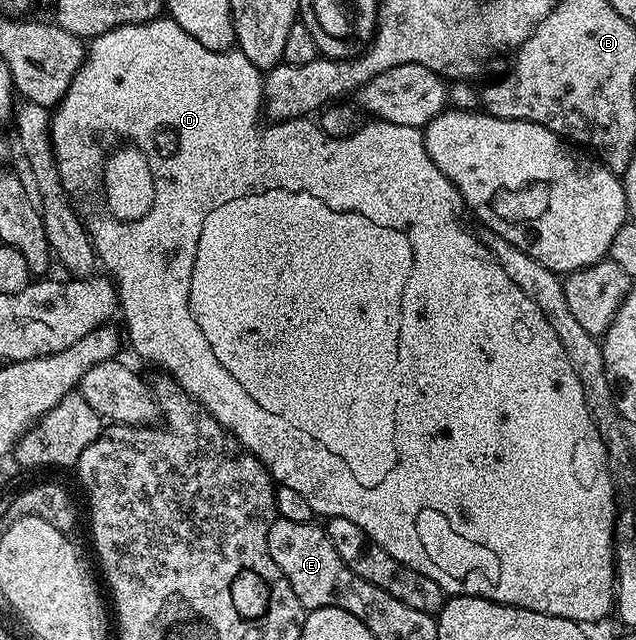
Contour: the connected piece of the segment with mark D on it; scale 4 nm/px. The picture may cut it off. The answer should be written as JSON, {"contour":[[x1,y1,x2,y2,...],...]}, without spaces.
{"contour":[[162,16,162,17,159,17,159,18,156,18,156,19,155,19,155,20,151,20,151,21,150,21,150,22,144,22,144,23,143,23,143,24,131,24,131,25,130,25,130,26,120,26,120,27,119,27,119,28,115,28,115,29,114,29,114,30,112,30,112,31,111,31,111,32,103,32,103,33,102,33,102,34,100,34,100,36,99,36,99,37,97,37,97,38,95,38,95,39,92,39,92,41,90,41,90,42,89,42,89,43,88,43,88,46,87,46,87,49,86,49,86,51,85,51,85,60,84,60,84,62,82,62,82,63,81,63,81,66,80,66,80,68,78,68,78,69,77,69,77,71,76,71,76,72,75,72,75,80,71,80,71,88,67,88,67,92,66,92,66,93,65,93,65,98,64,98,64,99,63,99,63,100,62,100,62,102,59,102,59,103,57,103,57,105,56,105,56,107,55,107,55,109,54,109,54,110,53,110,53,111,52,111,52,114,51,114,51,125,50,125,50,128,49,128,49,135,50,135,50,136,52,136,52,137,53,137,53,155,54,155,54,156,55,156,55,160,56,160,56,161,57,161,57,171,58,171,58,172,59,172,59,176,60,176,60,177,61,177,61,183,63,183,63,185,64,185,64,186,65,186,65,188,66,188,66,191,68,191,68,193,69,193,69,194,70,194,70,195,72,195,72,197,73,197,73,198,74,198,74,199,75,199,75,209,76,209,76,211,77,211,77,213,78,213,78,214,80,214,80,216,81,216,81,221,82,221,82,222,84,222,84,224,85,224,85,228,86,228,86,230,88,230,88,231,89,231,89,238,90,238,90,239,91,239,91,241,92,241,92,242,93,242,93,249,94,249,94,250,96,250,96,251,97,251,97,260,98,260,98,263,100,263,100,265,101,265,101,266,102,266,102,267,104,267,104,266,106,266,106,268,107,268,107,269,109,269,109,270,110,270,110,271,109,271,109,270,106,270,106,271,108,271,108,273,109,273,109,274,110,274,110,275,111,275,111,277,112,277,112,280,113,280,113,285,114,285,114,286,116,286,116,287,117,287,117,301,118,301,118,303,119,303,119,314,120,314,120,317,122,317,122,316,123,316,123,317,125,317,125,330,126,330,126,331,125,331,125,330,124,330,124,333,125,333,125,334,126,334,126,335,127,335,127,342,128,342,128,345,129,345,129,342,130,342,130,344,131,344,131,345,133,345,133,350,134,350,134,352,135,352,135,353,137,353,137,354,138,354,138,356,139,356,139,357,141,357,141,358,142,358,142,360,143,360,143,361,145,361,145,362,150,362,150,364,151,364,151,365,153,365,153,366,162,366,162,368,163,368,163,369,165,369,165,370,162,370,162,371,164,371,164,373,165,373,165,374,166,374,166,375,168,375,168,377,170,377,170,378,172,378,172,379,173,379,173,381,175,381,175,382,178,382,178,384,180,384,180,385,181,385,181,386,182,386,182,387,183,387,183,388,184,388,184,389,185,389,185,391,186,391,186,392,187,392,187,393,189,393,189,394,190,394,190,395,191,395,191,396,192,396,192,398,193,398,193,399,195,399,195,401,196,401,196,402,200,402,200,403,201,403,201,407,203,407,203,409,204,409,204,410,206,410,206,411,207,411,207,412,208,412,208,413,209,413,209,415,210,415,210,416,211,416,211,417,213,417,213,419,214,419,214,420,215,420,215,421,216,421,216,422,218,422,218,423,219,423,219,425,221,425,221,426,222,426,222,427,223,427,223,429,224,429,224,430,225,430,225,431,226,431,226,432,228,432,228,433,229,433,229,434,230,434,230,435,232,435,232,437,233,437,233,438,234,438,234,439,236,439,236,438,235,438,235,437,237,437,237,438,238,438,238,440,239,440,239,441,241,441,241,442,242,442,242,444,243,444,243,445,245,445,245,446,242,446,242,447,244,447,244,449,245,449,245,450,246,450,246,451,248,451,248,453,250,453,250,454,253,454,253,455,254,455,254,456,256,456,256,458,258,458,258,459,259,459,259,461,261,461,261,462,262,462,262,463,263,463,263,465,265,465,265,466,266,466,266,468,268,468,268,470,269,470,269,475,271,475,271,477,272,477,272,478,273,478,273,481,274,481,274,483,277,483,277,484,280,484,280,485,282,485,282,486,286,486,286,487,287,487,287,488,291,488,291,489,293,489,293,491,295,491,295,492,299,492,299,496,303,496,303,500,307,500,307,504,311,504,311,508,312,508,312,509,313,509,313,513,314,513,314,515,317,515,317,516,320,516,320,517,321,517,321,514,322,514,322,516,323,516,323,517,322,517,322,519,325,519,325,520,328,520,328,519,331,519,331,518,342,518,342,519,343,519,343,520,351,520,351,524,356,524,356,525,357,525,357,526,358,526,358,528,363,528,363,532,367,532,367,536,368,536,368,537,369,537,369,538,370,538,370,539,371,539,371,540,375,540,375,544,379,544,379,548,383,548,383,552,387,552,387,553,388,553,388,554,389,554,389,555,390,555,390,556,392,556,392,558,394,558,394,559,395,559,395,560,399,560,399,561,400,561,400,562,402,562,402,563,403,563,403,564,407,564,407,568,415,568,415,572,423,572,423,576,431,576,431,580,435,580,435,584,439,584,439,588,443,588,443,589,444,589,444,590,445,590,445,593,446,593,446,595,449,595,449,596,456,596,456,595,458,595,458,594,466,594,466,595,467,595,467,596,475,596,475,597,476,597,476,598,486,598,486,599,487,599,487,600,491,600,491,601,492,601,492,602,498,602,498,603,499,603,499,604,507,604,507,605,508,605,508,606,518,606,518,607,519,607,519,608,527,608,527,609,528,609,528,610,530,610,530,611,531,611,531,612,543,612,543,613,544,613,544,614,546,614,546,615,547,615,547,616,563,616,563,617,564,617,564,618,566,618,566,619,567,619,567,620,571,620,571,621,572,621,572,622,580,622,580,623,582,623,582,624,590,624,590,623,589,623,589,622,597,622,597,621,599,621,599,620,600,620,600,618,605,618,605,617,607,617,607,616,608,616,608,614,609,614,609,617,610,617,610,614,611,614,611,611,612,611,612,610,613,610,613,609,614,609,614,606,615,606,615,555,614,555,614,552,613,552,613,543,614,543,614,541,613,541,613,528,614,528,614,525,615,525,615,523,616,523,616,520,617,520,617,516,618,516,618,513,619,513,619,505,618,505,618,506,617,506,617,498,616,498,616,496,615,496,615,495,613,495,613,486,614,486,614,487,615,487,615,475,614,475,614,473,613,473,613,471,612,471,612,469,611,469,611,467,610,467,610,464,609,464,609,455,608,455,608,453,607,453,607,447,606,447,606,444,605,444,605,442,604,442,604,441,603,441,603,440,602,440,602,439,601,439,601,433,600,433,600,432,599,432,599,428,598,428,598,427,597,427,597,424,596,424,596,422,594,422,594,421,593,421,593,418,592,418,592,417,591,417,591,416,590,416,590,415,589,415,589,409,588,409,588,408,587,408,587,404,586,404,586,403,585,403,585,396,584,396,584,394,583,394,583,384,582,384,582,383,581,383,581,377,579,377,579,375,577,375,577,373,576,373,576,372,575,372,575,368,571,368,571,364,570,364,570,363,569,363,569,360,568,360,568,358,567,358,567,356,566,356,566,355,565,355,565,352,564,352,564,350,563,350,563,344,559,344,559,336,555,336,555,328,551,328,551,324,550,324,550,323,549,323,549,321,548,321,548,320,547,320,547,316,546,316,546,315,545,315,545,314,544,314,544,312,542,312,542,310,540,310,540,308,539,308,539,307,538,307,538,306,537,306,537,305,536,305,536,304,535,304,535,300,527,300,527,296,526,296,526,294,524,294,524,292,522,292,522,291,521,291,521,289,519,289,519,287,518,287,518,286,517,286,517,285,516,285,516,284,514,284,514,283,513,283,513,281,512,281,512,280,511,280,511,276,507,276,507,272,503,272,503,268,502,268,502,267,501,267,501,265,500,265,500,264,499,264,499,260,495,260,495,256,494,256,494,255,493,255,493,253,492,253,492,252,491,252,491,251,489,251,489,250,488,250,488,248,487,248,487,247,486,247,486,246,485,246,485,245,484,245,484,244,482,244,482,243,481,243,481,240,480,240,480,237,478,237,478,235,477,235,477,234,476,234,476,233,474,233,474,234,472,234,472,232,471,232,471,231,469,231,469,230,464,230,464,228,463,228,463,227,461,227,461,226,460,226,460,224,459,224,459,223,457,223,457,222,456,222,456,220,455,220,455,219,453,219,453,198,454,198,454,202,455,202,455,191,454,191,454,188,453,188,453,185,452,185,452,184,451,184,451,180,447,180,447,176,443,176,443,172,439,172,439,168,435,168,435,164,434,164,434,163,433,163,433,161,432,161,432,160,431,160,431,156,427,156,427,148,426,148,426,147,425,147,425,135,424,135,424,133,422,133,422,131,421,131,421,130,420,130,420,129,418,129,418,127,415,127,415,126,404,126,404,125,403,125,403,124,387,124,387,123,386,123,386,122,378,122,378,121,376,121,376,120,369,120,369,121,366,121,366,124,365,124,365,126,364,126,364,127,363,127,363,128,359,128,359,132,355,132,355,136,349,136,349,137,347,137,347,138,332,138,332,137,331,137,331,136,327,136,327,135,326,135,326,134,324,134,324,132,322,132,322,131,321,131,321,127,320,127,320,125,318,125,318,123,317,123,317,122,316,122,316,121,313,121,313,120,310,120,310,119,309,119,309,118,286,118,286,119,284,119,284,120,273,120,273,121,270,121,270,122,269,122,269,123,268,123,268,124,269,124,269,125,270,125,270,126,261,126,261,118,262,118,262,119,263,119,263,99,264,99,264,96,265,96,265,84,264,84,264,81,263,81,263,71,262,71,262,70,261,70,261,69,259,69,259,67,258,67,258,66,256,66,256,65,255,65,255,64,251,64,251,60,247,60,247,56,243,56,243,52,242,52,242,51,241,51,241,50,238,50,238,49,236,49,236,48,234,48,234,49,232,49,232,50,227,50,227,51,224,51,224,50,212,50,212,49,211,49,211,48,203,48,203,44,199,44,199,40,195,40,195,39,194,39,194,38,192,38,192,37,191,37,191,36,187,36,187,32,183,32,183,28,179,28,179,27,178,27,178,26,177,26,177,25,176,25,176,24,175,24,175,20,174,20,174,19,173,19,173,18,171,18,171,17,168,17,168,16]]}

